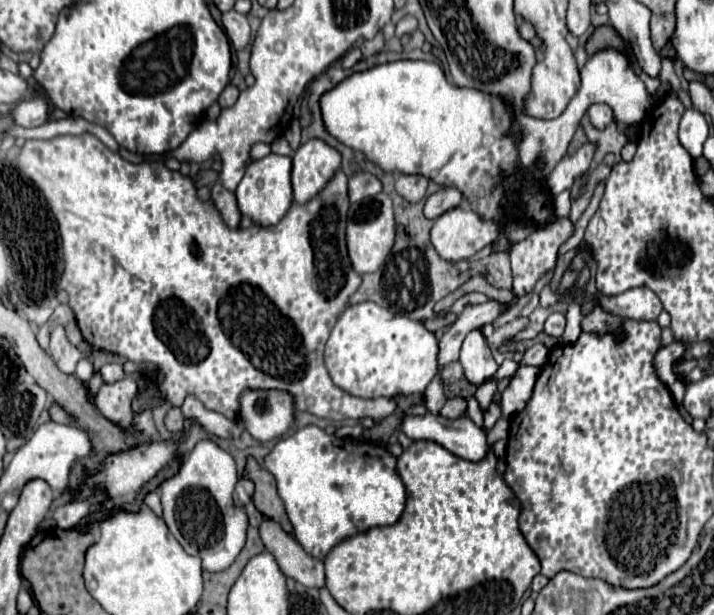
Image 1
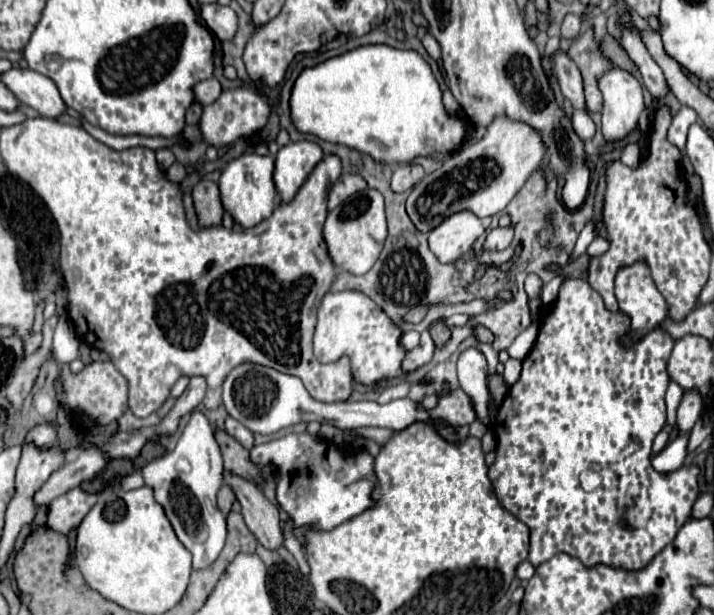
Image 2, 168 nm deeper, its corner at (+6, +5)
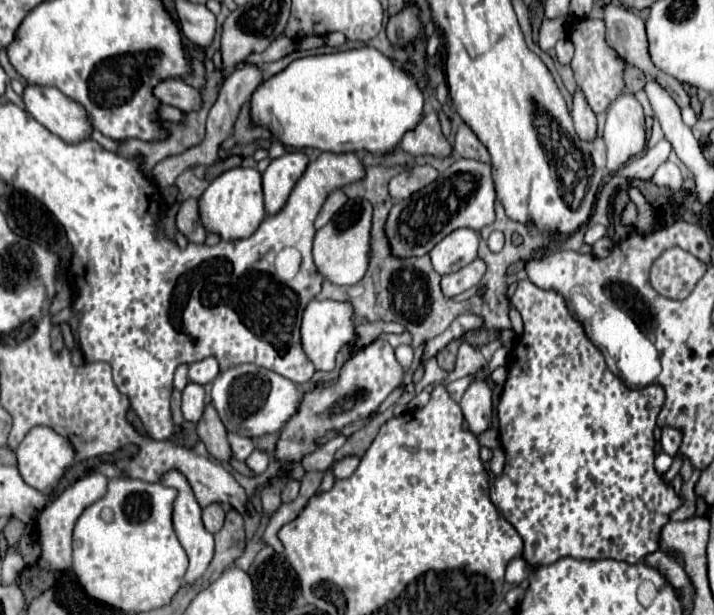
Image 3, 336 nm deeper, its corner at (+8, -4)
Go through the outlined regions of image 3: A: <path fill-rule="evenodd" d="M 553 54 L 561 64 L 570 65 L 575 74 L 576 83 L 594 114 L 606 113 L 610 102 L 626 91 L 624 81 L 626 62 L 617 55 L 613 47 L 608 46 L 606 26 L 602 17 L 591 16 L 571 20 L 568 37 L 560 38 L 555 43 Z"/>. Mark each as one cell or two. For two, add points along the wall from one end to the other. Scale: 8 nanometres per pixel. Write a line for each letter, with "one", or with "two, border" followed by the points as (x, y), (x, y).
A: two, border (568, 36), (573, 44), (573, 55), (570, 64)

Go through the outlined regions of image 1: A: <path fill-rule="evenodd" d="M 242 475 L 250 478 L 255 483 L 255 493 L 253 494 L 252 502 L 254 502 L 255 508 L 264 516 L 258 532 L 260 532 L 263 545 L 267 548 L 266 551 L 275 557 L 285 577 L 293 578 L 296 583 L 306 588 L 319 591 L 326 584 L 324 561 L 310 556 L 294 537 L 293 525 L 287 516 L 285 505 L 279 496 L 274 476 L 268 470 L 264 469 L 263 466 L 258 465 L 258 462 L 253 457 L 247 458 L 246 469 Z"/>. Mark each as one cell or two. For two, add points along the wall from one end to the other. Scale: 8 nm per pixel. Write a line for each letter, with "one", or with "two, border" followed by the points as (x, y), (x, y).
A: two, border (264, 518), (273, 519), (287, 533), (293, 535)

